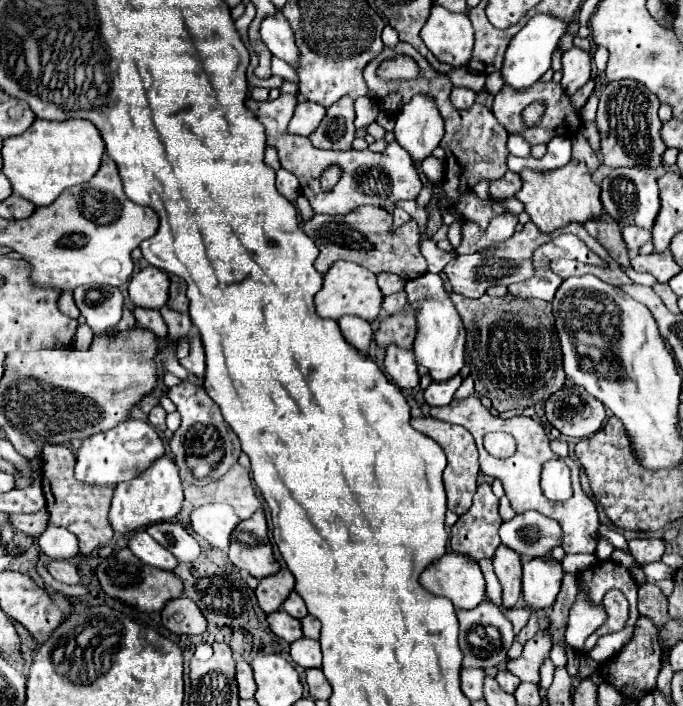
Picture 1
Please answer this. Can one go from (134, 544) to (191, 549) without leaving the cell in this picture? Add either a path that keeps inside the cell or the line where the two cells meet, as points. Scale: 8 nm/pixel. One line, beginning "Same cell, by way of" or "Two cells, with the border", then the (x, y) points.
Two cells, with the border (145, 530), (160, 546), (169, 550), (178, 559), (179, 563)

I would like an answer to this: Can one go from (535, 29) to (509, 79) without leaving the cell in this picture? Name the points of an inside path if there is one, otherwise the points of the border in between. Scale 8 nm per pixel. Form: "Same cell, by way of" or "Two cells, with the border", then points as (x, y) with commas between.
Same cell, by way of (521, 68)

